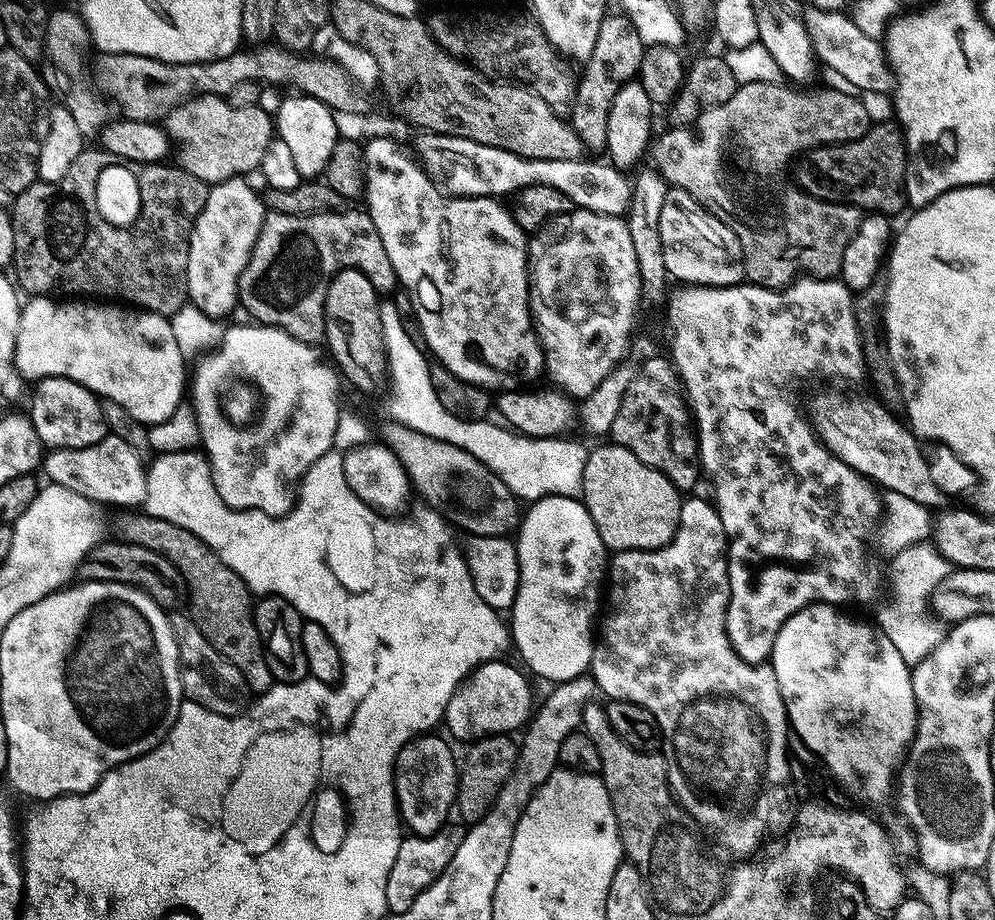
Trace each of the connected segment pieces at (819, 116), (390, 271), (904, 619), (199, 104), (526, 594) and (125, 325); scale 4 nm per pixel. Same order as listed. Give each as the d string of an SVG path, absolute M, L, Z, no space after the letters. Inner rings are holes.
M750 82L739 85L732 98L721 105L705 109L689 127L669 127L669 132L662 133L660 141L658 136L654 144L655 167L668 184L686 190L719 220L727 221L732 218L728 216L736 214L756 214L756 224L750 224L744 230L737 229L736 236L740 239L743 251L756 248L760 250L760 287L777 290L787 288L804 273L812 278L839 277L842 254L846 254L846 246L850 246L850 238L854 238L862 219L861 209L855 208L853 204L829 202L809 196L793 177L791 180L787 176L788 152L807 154L826 144L845 144L852 140L854 124L826 122L830 120L830 114L834 114L834 104L830 100L830 94L826 94L826 86L816 86L809 92L799 92L796 89L799 87L787 88L786 85L788 84L784 82ZM740 142L756 146L756 156L760 154L760 168L738 168L732 162L730 168L716 168L716 162L722 162L724 152L730 150L732 144Z
M335 210L316 212L309 216L291 216L268 212L262 222L262 230L258 234L258 242L254 242L254 250L250 254L250 262L246 262L246 270L240 275L240 294L248 294L250 282L256 280L256 271L263 271L263 241L265 238L274 238L280 234L292 232L293 229L307 229L312 236L319 241L323 249L323 256L328 263L332 263L337 270L342 268L356 268L376 287L377 293L385 294L393 287L397 287L398 281L394 274L394 266L390 266L390 258L386 255L386 246L382 246L382 238L378 238L378 230L374 222L368 216L367 211L344 212Z
M928 542L900 550L889 559L888 564L888 599L879 606L874 620L884 639L902 655L902 660L909 666L915 666L940 641L942 630L938 628L939 623L935 619L919 618L922 610L927 609L932 592L949 575L952 566Z
M203 95L183 100L164 117L162 127L174 145L175 163L209 186L223 180L247 177L249 175L247 172L255 173L262 162L262 154L266 154L266 146L270 146L270 142L274 139L273 117L268 115L266 110L262 110L260 105L255 103L235 108L222 96Z
M543 496L540 500L540 508L538 500L527 505L514 540L516 552L522 552L522 556L518 556L518 594L510 609L510 640L524 659L523 667L533 677L541 676L551 682L573 680L585 675L592 666L592 651L596 649L592 627L597 627L596 611L602 608L610 549L602 542L583 499L570 502L568 496L568 502L562 502L560 496L560 502L556 502L556 496L548 496L546 502ZM554 504L566 506L568 512L550 508Z
M51 295L34 296L21 307L14 361L21 377L28 382L48 376L70 378L104 400L116 399L118 406L140 424L151 426L166 422L186 396L182 340L176 337L177 329L171 319L116 302L84 303L68 298L63 301L65 304L55 304L52 300L55 299Z

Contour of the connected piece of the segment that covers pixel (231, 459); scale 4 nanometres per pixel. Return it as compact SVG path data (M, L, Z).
M260 322L250 323L254 324L240 324L237 328L230 329L225 334L224 341L217 346L216 352L212 354L210 352L199 361L198 365L200 366L196 370L196 377L193 380L191 377L190 380L190 403L197 414L200 430L199 443L202 445L203 453L207 456L209 466L212 468L213 482L222 500L231 508L252 509L264 511L268 516L282 516L292 504L292 492L287 489L288 484L295 485L308 468L314 466L323 455L334 448L336 427L339 424L339 416L342 411L342 405L340 405L342 380L337 369L327 359L324 361L316 353L317 349L313 345L291 337L288 332L284 332L280 328L265 327Z

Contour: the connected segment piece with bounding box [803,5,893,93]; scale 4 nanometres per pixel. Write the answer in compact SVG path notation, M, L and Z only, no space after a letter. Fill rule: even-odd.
M809 5L803 11L803 18L813 55L852 84L853 89L886 93L893 89L893 75L883 45L879 39L868 36L856 26L851 15L842 10L826 11Z

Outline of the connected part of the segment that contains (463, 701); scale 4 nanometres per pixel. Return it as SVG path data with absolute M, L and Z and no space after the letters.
M497 658L481 664L468 673L454 690L442 721L443 727L448 727L447 735L453 741L475 742L484 736L512 734L515 733L515 728L520 730L527 725L534 711L532 688L528 685L529 677L519 667L516 669L514 665L503 664L504 662L503 659Z

